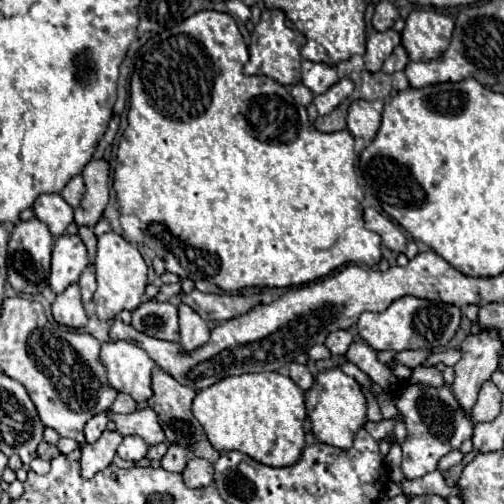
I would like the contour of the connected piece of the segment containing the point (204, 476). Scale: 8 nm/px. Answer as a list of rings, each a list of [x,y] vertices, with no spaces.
[[[189,458],[185,470],[181,472],[187,488],[203,488],[213,484],[213,464],[205,458]]]

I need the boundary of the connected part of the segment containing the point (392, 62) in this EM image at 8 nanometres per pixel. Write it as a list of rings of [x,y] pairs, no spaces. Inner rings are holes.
[[[397,46],[395,52],[385,60],[383,72],[385,72],[385,74],[393,74],[393,72],[397,72],[397,70],[403,70],[405,64],[407,64],[407,60],[409,60],[409,58],[407,58],[405,48],[403,48],[403,46]]]

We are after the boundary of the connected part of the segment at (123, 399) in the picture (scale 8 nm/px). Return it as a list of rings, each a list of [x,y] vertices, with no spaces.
[[[119,394],[117,400],[113,402],[111,410],[119,412],[119,414],[131,414],[131,412],[137,410],[137,402],[131,396],[127,396],[127,394]]]

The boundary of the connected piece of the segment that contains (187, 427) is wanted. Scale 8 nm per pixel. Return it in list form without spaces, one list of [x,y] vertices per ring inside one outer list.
[[[157,368],[153,372],[153,392],[149,408],[157,412],[167,442],[193,448],[195,442],[205,438],[201,424],[191,412],[191,402],[195,398],[193,388],[179,384],[175,378]]]

